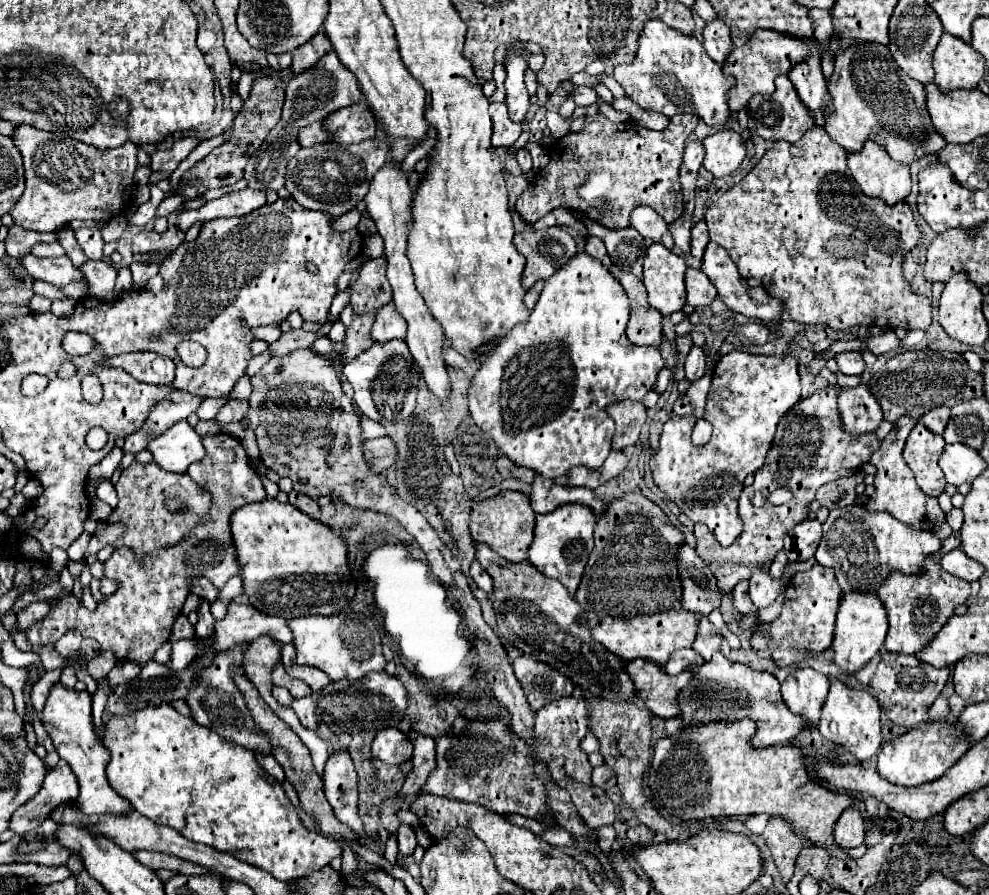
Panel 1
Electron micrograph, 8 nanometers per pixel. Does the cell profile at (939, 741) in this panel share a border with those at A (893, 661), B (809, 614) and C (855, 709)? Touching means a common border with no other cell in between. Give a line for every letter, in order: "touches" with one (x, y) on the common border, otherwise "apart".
A: touches (918, 725)
B: apart
C: touches (878, 750)

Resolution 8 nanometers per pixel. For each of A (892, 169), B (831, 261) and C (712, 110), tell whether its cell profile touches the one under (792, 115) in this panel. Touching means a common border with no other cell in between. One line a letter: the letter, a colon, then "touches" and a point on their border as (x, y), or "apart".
A: apart
B: touches (794, 141)
C: apart

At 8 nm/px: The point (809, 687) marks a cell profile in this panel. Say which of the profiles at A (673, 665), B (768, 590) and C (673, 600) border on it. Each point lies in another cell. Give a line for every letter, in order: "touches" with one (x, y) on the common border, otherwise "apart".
A: apart
B: apart
C: apart

